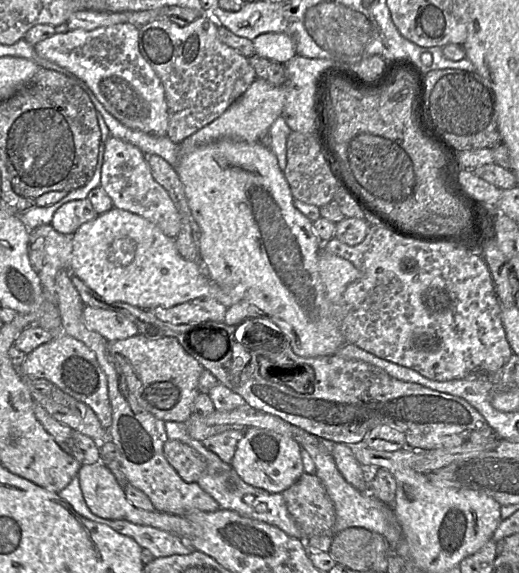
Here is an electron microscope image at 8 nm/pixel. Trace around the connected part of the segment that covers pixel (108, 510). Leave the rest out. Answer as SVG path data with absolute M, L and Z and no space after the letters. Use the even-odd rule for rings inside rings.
M104 463L82 465L77 477L85 503L96 516L109 520L126 520L137 525L155 527L175 534L183 540L188 540L192 537L192 526L185 517L158 511L149 512L133 506L127 500L124 488L118 483L113 473Z

